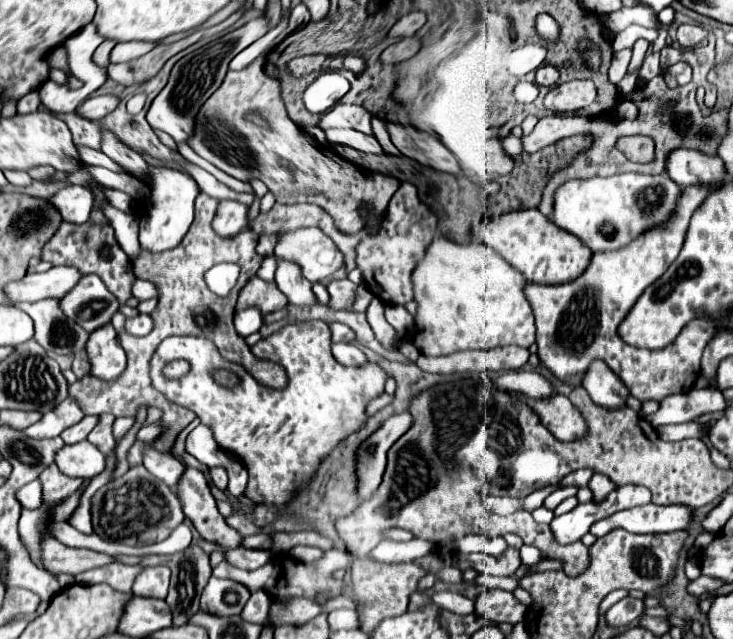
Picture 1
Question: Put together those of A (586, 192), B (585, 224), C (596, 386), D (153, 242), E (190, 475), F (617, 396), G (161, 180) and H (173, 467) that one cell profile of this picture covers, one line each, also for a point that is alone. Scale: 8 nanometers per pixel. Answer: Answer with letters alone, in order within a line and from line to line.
A B
C F
D G
E
H

